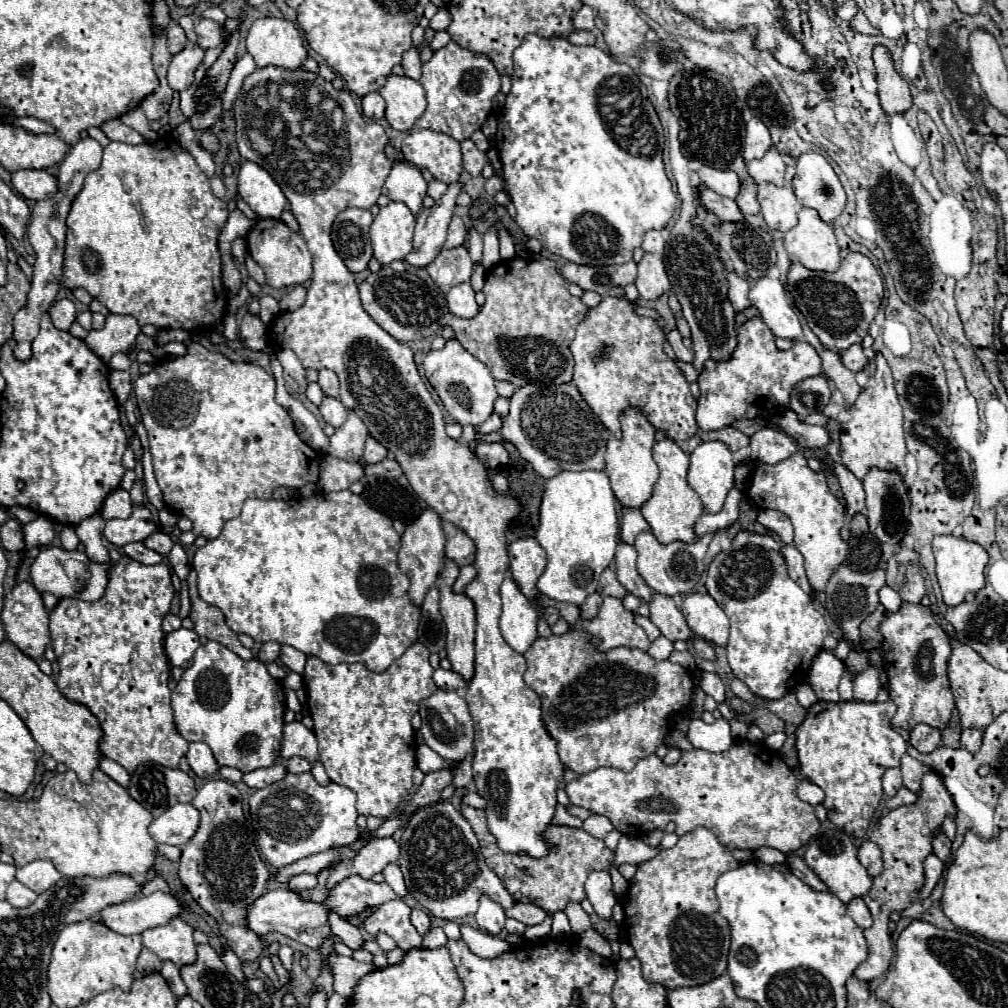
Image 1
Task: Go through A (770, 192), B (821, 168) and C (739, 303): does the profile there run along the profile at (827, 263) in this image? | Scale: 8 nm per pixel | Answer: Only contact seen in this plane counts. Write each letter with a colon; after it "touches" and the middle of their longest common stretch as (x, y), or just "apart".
A: touches (797, 222)
B: touches (818, 215)
C: apart

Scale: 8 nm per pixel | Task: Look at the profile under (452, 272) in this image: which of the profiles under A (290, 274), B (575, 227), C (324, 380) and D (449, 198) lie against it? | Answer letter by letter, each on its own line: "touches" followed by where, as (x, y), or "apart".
A: apart
B: apart
C: apart
D: touches (435, 257)

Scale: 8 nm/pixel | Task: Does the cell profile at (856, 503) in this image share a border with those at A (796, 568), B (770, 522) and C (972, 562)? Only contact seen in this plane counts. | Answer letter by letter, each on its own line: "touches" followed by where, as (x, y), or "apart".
A: apart
B: apart
C: apart

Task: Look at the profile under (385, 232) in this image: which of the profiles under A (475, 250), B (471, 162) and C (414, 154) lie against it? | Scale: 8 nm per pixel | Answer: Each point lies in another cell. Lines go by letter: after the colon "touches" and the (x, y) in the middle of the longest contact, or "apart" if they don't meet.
A: apart
B: apart
C: apart

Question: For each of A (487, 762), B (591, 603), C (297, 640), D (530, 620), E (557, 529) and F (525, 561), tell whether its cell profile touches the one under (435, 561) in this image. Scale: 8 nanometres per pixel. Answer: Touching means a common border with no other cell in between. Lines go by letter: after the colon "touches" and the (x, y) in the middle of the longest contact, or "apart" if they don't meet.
A: touches (436, 513)
B: apart
C: touches (405, 574)
D: apart
E: apart
F: apart

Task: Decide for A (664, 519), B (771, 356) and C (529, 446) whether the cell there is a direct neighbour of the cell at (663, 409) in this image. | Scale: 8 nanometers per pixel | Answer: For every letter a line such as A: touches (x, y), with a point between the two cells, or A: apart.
A: touches (672, 439)
B: touches (695, 416)
C: touches (590, 407)

